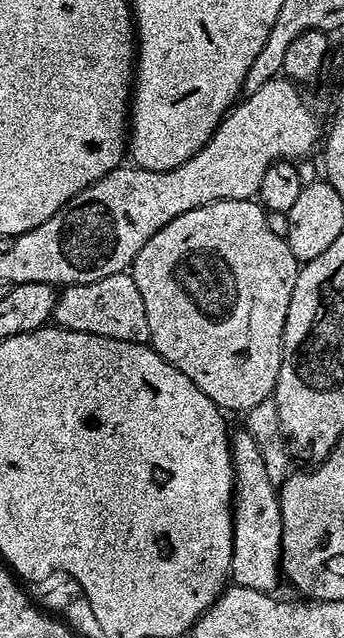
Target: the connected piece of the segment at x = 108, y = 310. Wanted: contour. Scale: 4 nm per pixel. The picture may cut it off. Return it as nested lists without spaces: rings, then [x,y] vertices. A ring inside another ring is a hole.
[[[127,271],[101,277],[101,281],[64,286],[55,296],[53,319],[58,326],[70,331],[84,331],[130,343],[148,342],[145,301],[141,301],[141,289],[137,289],[137,281]]]

